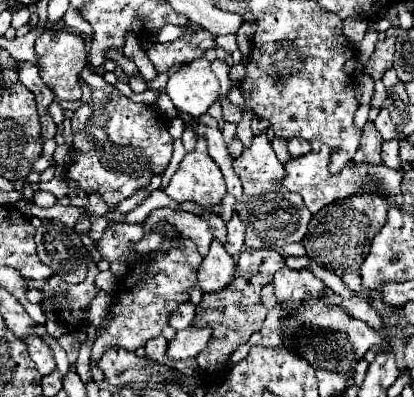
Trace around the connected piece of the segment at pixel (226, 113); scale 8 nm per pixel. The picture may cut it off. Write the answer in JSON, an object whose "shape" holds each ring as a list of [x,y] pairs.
{"shape":[[[221,99],[221,105],[223,105],[223,119],[225,121],[231,121],[231,123],[239,123],[241,117],[243,117],[243,109],[229,103],[227,99]]]}

